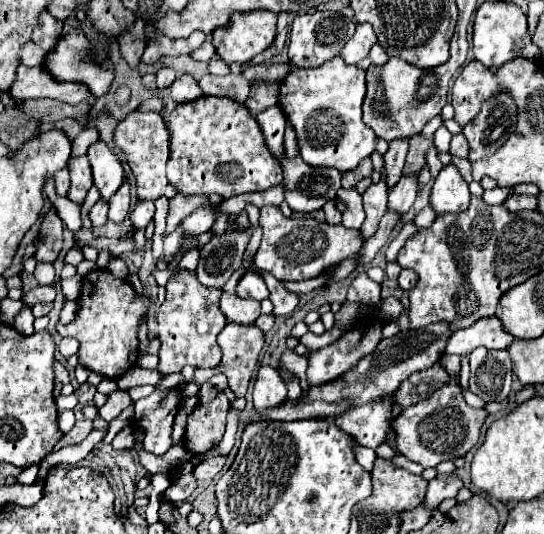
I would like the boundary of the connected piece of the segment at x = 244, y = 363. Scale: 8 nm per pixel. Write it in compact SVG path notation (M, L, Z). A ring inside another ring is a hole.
M226 324L226 328L218 334L218 344L222 348L222 362L210 370L198 368L194 380L202 384L210 380L214 374L222 372L226 374L228 384L236 392L236 396L244 396L252 370L264 346L264 334L254 324L250 326Z

